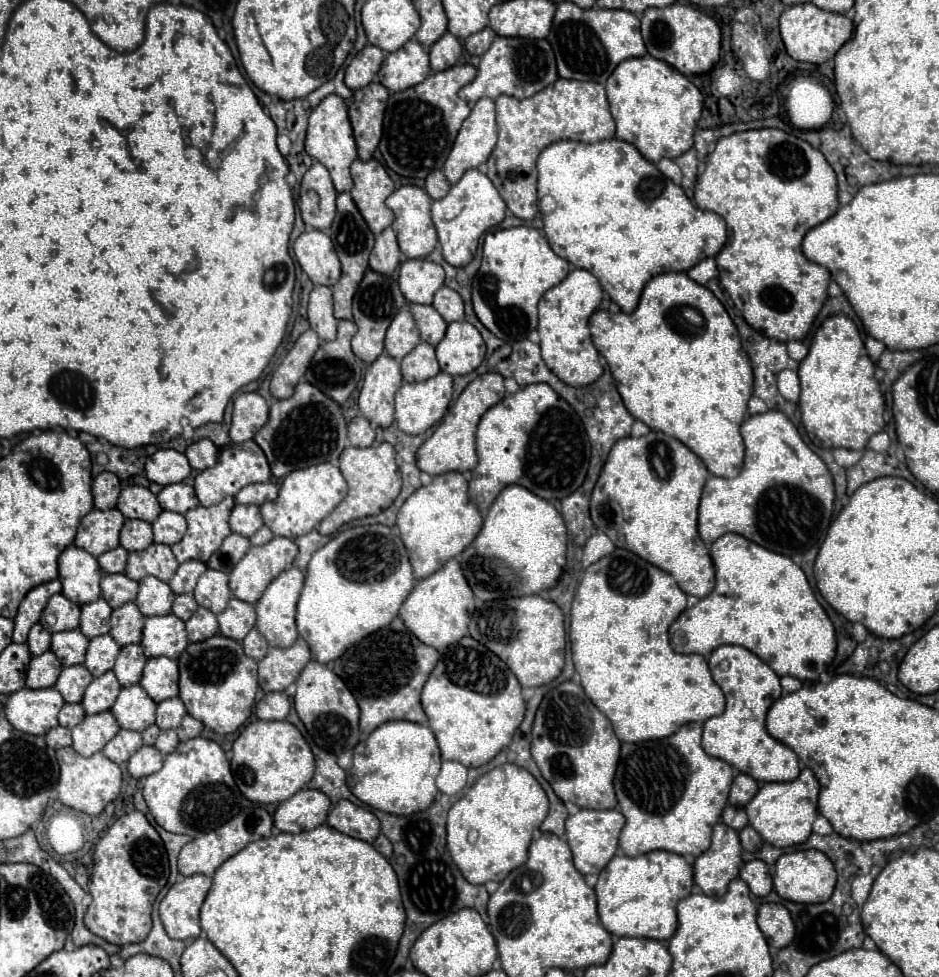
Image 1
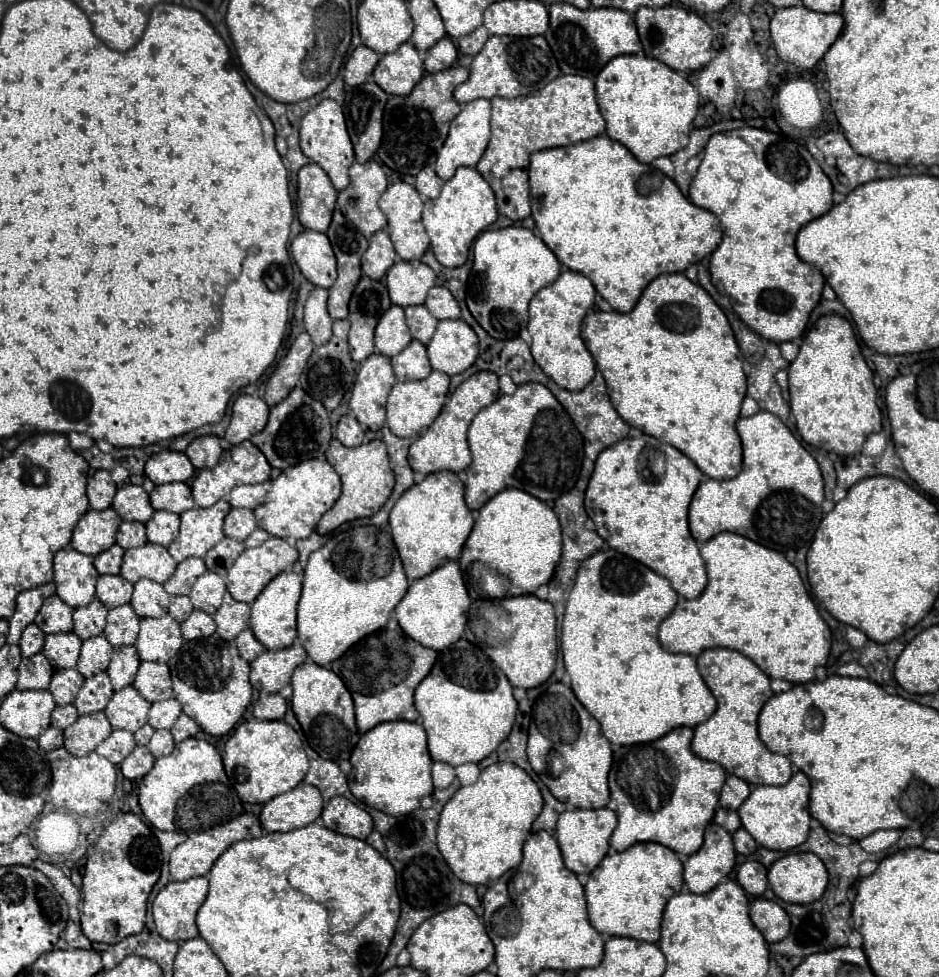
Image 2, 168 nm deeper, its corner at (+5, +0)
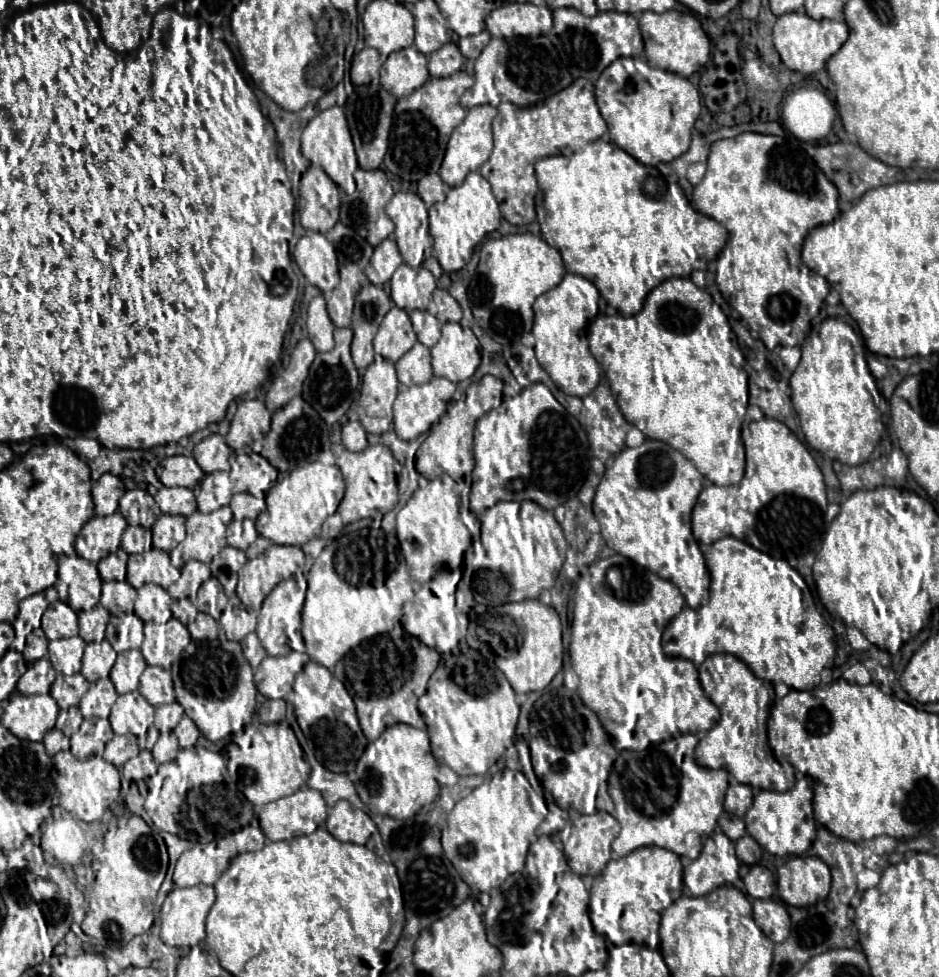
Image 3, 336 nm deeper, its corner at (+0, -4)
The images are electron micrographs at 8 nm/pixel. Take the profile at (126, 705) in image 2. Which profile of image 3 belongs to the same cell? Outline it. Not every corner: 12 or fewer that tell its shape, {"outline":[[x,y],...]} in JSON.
{"outline":[[138,693],[120,695],[110,711],[116,735],[144,737],[154,707]]}

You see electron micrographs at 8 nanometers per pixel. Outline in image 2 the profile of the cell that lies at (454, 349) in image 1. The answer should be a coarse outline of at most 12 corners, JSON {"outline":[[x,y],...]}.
{"outline":[[461,319],[439,321],[427,355],[455,375],[475,363],[479,339]]}

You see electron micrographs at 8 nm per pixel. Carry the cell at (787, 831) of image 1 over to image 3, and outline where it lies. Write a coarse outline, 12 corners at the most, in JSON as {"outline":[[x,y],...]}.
{"outline":[[812,789],[758,791],[746,831],[774,856],[816,839]]}

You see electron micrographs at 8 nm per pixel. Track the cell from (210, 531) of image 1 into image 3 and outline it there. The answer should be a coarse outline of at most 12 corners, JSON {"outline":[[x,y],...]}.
{"outline":[[230,507],[194,511],[172,563],[210,563],[226,547]]}

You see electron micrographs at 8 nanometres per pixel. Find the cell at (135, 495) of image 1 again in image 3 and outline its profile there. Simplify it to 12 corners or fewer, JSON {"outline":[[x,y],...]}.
{"outline":[[126,491],[120,513],[128,525],[152,527],[162,515],[152,495]]}

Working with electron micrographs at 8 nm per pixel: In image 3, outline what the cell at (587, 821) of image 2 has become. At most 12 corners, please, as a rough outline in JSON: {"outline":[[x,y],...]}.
{"outline":[[606,811],[574,819],[564,855],[578,875],[612,857],[618,821]]}

